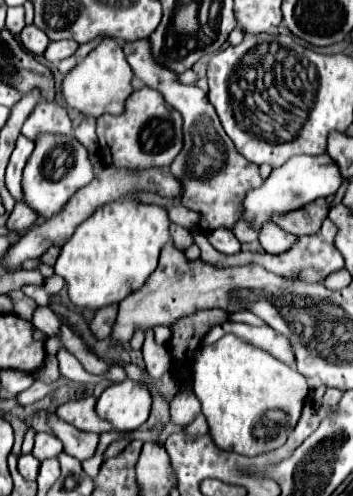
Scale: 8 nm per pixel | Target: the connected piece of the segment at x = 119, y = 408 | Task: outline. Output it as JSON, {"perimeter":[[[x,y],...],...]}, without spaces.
{"perimeter":[[[125,379],[107,387],[97,399],[97,415],[109,421],[117,431],[133,431],[141,427],[151,409],[151,393],[143,383]]]}

